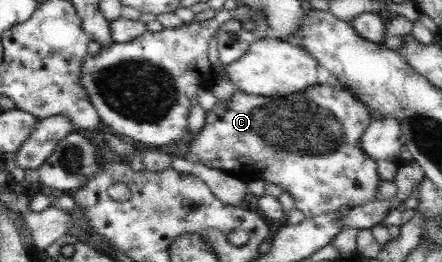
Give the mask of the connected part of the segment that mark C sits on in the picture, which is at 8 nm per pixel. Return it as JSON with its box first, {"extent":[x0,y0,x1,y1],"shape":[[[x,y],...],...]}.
{"extent":[187,82,381,219],"shape":[[[315,82],[304,90],[284,96],[251,95],[235,89],[233,93],[230,93],[228,100],[225,100],[224,102],[219,102],[219,100],[217,100],[213,107],[205,112],[205,121],[203,123],[203,128],[200,130],[201,133],[199,133],[197,137],[192,134],[191,139],[189,139],[187,157],[190,161],[198,161],[206,167],[219,169],[221,172],[226,173],[226,175],[233,176],[235,179],[240,180],[245,184],[258,180],[264,185],[273,184],[279,186],[283,192],[287,192],[287,195],[291,197],[295,204],[295,210],[299,210],[306,219],[328,214],[337,214],[338,212],[347,212],[348,210],[376,201],[377,187],[381,182],[378,175],[378,161],[375,160],[374,157],[369,157],[362,149],[362,139],[372,120],[373,118],[371,117],[369,106],[365,104],[355,92],[351,92],[347,86],[341,83],[333,85],[329,82]]]}

